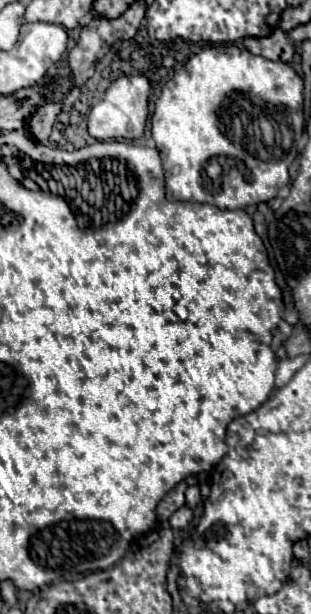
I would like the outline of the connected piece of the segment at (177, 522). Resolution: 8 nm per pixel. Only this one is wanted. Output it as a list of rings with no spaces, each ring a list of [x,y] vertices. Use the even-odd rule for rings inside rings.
[[[182,507],[182,509],[178,509],[172,517],[170,517],[170,525],[174,527],[174,529],[184,529],[184,527],[188,527],[190,523],[192,523],[192,509],[190,507]]]

